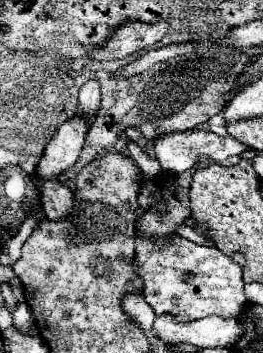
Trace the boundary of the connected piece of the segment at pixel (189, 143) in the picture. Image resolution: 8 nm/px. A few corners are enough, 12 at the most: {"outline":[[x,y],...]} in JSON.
{"outline":[[211,131],[155,141],[163,171],[179,175],[241,155],[247,147]]}

